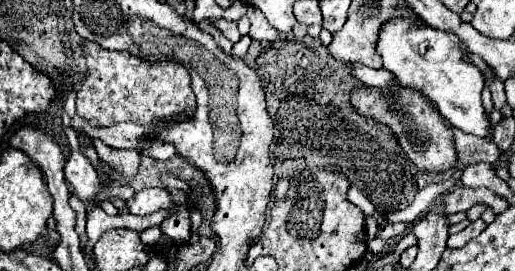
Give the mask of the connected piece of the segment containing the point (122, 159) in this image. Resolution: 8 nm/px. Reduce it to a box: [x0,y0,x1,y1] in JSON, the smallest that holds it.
[94,139,140,179]

